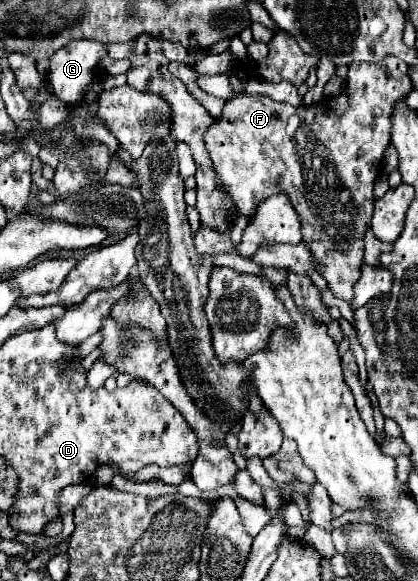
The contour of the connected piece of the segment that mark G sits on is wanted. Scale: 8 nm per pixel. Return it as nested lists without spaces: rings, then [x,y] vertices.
[[[71,40],[51,56],[47,84],[65,104],[81,102],[87,86],[97,80],[97,64],[107,54],[105,44],[97,40]]]

